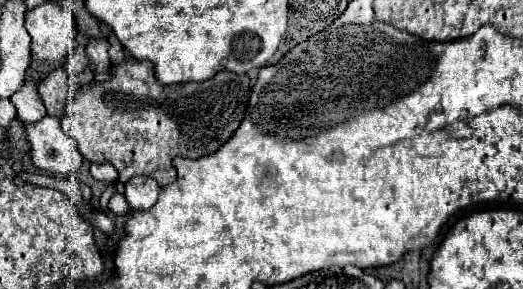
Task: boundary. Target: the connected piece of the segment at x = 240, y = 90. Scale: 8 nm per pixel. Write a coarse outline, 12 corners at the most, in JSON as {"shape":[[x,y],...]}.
{"shape":[[146,60],[76,86],[60,116],[118,180],[176,180],[240,126],[246,74],[160,84]]}

